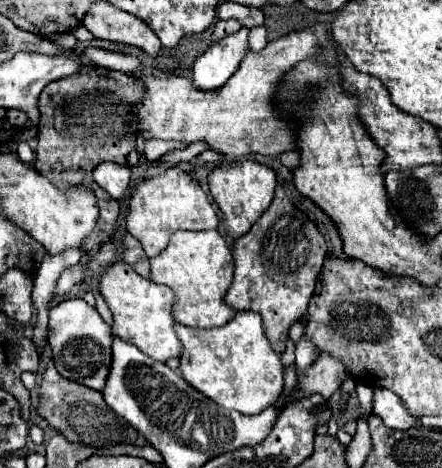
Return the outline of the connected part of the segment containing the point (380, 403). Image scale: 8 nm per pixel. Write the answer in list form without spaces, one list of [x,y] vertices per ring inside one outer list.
[[[373,389],[373,413],[383,419],[383,423],[391,429],[411,429],[417,425],[417,417],[405,413],[401,399],[389,389]]]

